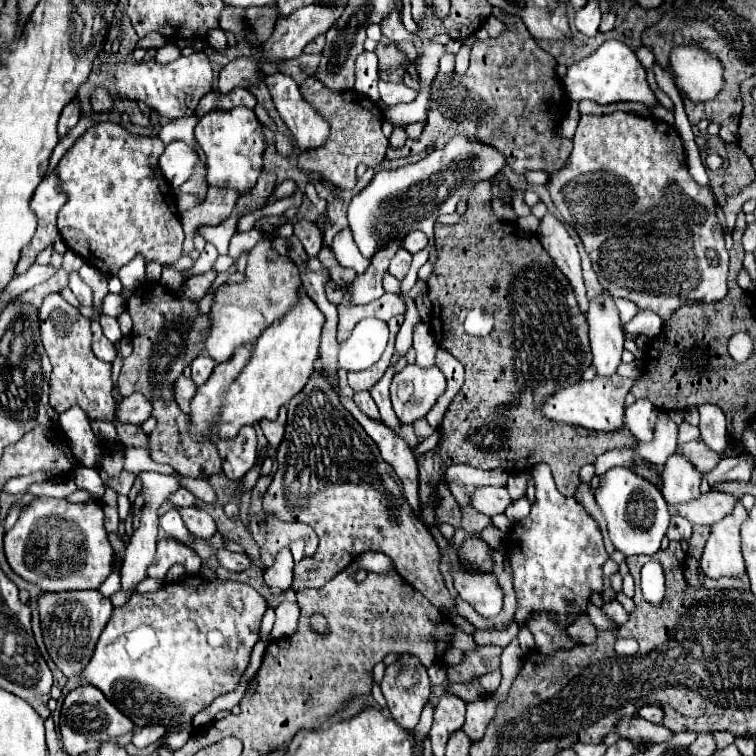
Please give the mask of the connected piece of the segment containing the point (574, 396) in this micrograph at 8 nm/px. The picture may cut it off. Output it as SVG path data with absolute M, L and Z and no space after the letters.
M598 375L592 381L580 381L570 387L558 387L554 393L550 393L544 403L540 405L540 413L544 419L566 423L566 425L578 425L584 429L596 429L596 431L614 431L622 427L624 417L624 397L630 391L634 379L624 379L616 375L616 379L600 379Z

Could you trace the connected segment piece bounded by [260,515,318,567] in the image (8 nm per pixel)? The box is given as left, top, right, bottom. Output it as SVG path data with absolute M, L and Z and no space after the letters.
M268 515L268 521L266 521L266 543L260 547L262 551L262 563L266 567L272 567L274 561L276 561L276 555L282 547L290 547L292 541L298 541L298 539L304 539L306 541L306 547L304 547L304 557L312 557L316 553L316 547L318 547L318 535L316 531L306 525L306 523L288 523L288 521L282 521L278 517L272 517Z

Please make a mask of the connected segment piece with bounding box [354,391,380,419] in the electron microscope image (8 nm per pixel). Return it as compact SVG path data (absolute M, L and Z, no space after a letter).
M358 391L358 393L354 393L354 401L356 401L356 405L358 405L368 417L380 419L378 407L376 407L376 403L374 403L374 399L372 399L372 395L370 395L368 391Z

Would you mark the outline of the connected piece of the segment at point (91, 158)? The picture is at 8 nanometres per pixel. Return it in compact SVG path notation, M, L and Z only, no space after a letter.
M106 121L92 125L60 159L56 175L68 201L58 213L58 229L68 249L82 257L90 267L106 275L116 275L118 269L130 263L138 253L144 255L146 261L160 261L162 265L174 263L184 255L184 231L178 221L176 195L158 167L162 151L164 143L158 137L130 135L118 123Z

